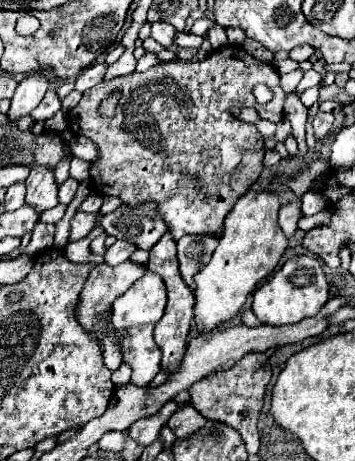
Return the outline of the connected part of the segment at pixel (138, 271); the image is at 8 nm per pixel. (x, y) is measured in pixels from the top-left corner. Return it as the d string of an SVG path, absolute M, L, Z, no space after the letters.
M123 262L123 264L119 264L119 266L103 266L103 264L99 264L99 266L95 266L95 268L89 272L89 278L87 278L83 290L81 290L81 296L79 296L79 304L77 304L77 314L75 314L75 316L77 316L79 324L91 334L93 340L99 342L101 336L103 336L103 334L109 334L109 332L119 334L119 330L111 324L111 302L117 300L119 296L123 296L125 290L127 290L135 280L139 280L145 270L147 270L147 268L141 266L141 264Z

